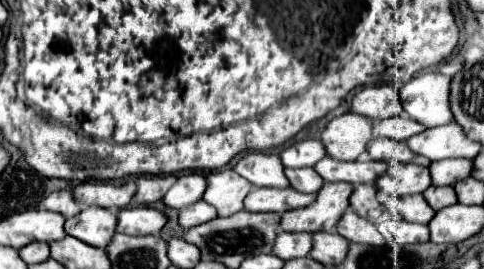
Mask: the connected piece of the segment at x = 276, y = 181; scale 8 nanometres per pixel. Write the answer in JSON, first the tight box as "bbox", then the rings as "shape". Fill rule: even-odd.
{"bbox":[234,153,288,187],"shape":[[[246,153],[238,165],[234,167],[236,173],[246,177],[254,187],[288,187],[288,179],[284,175],[282,161],[278,153]]]}

